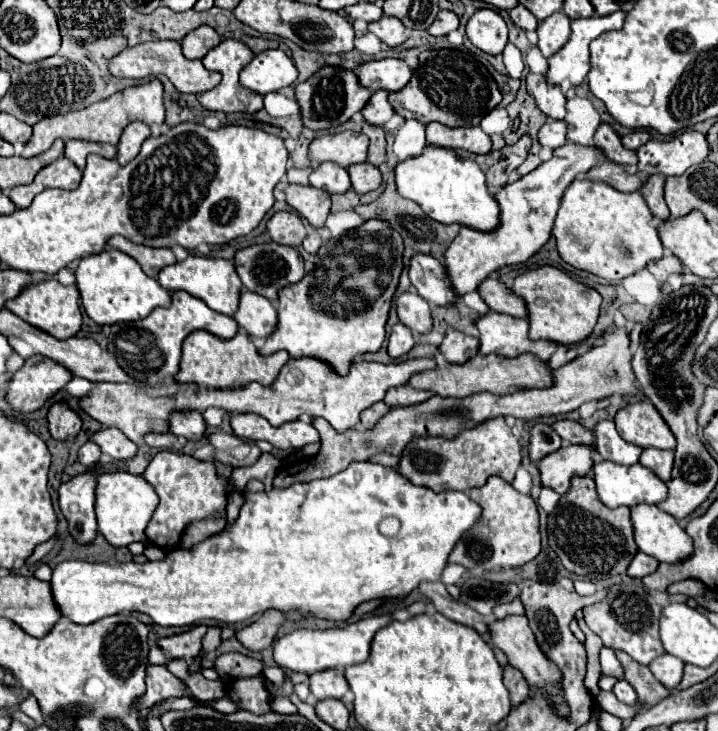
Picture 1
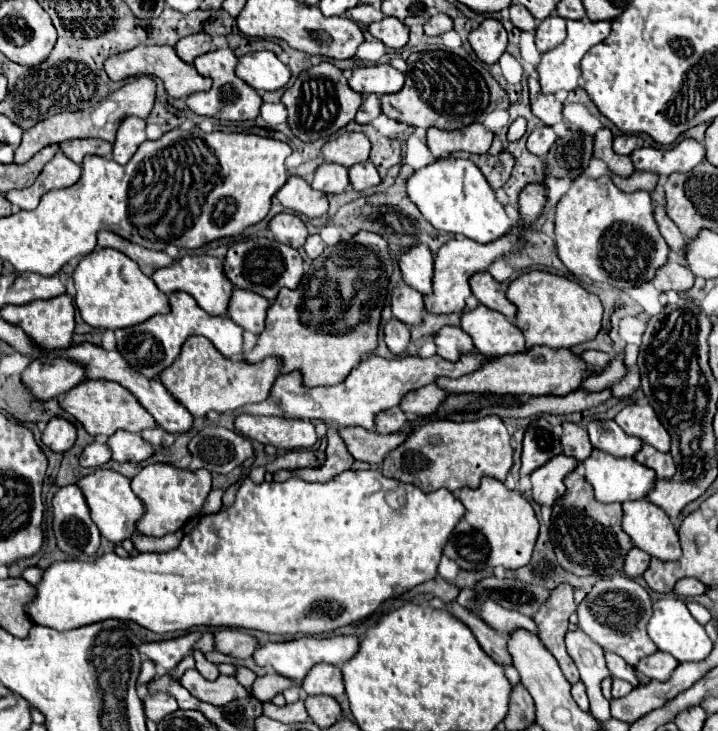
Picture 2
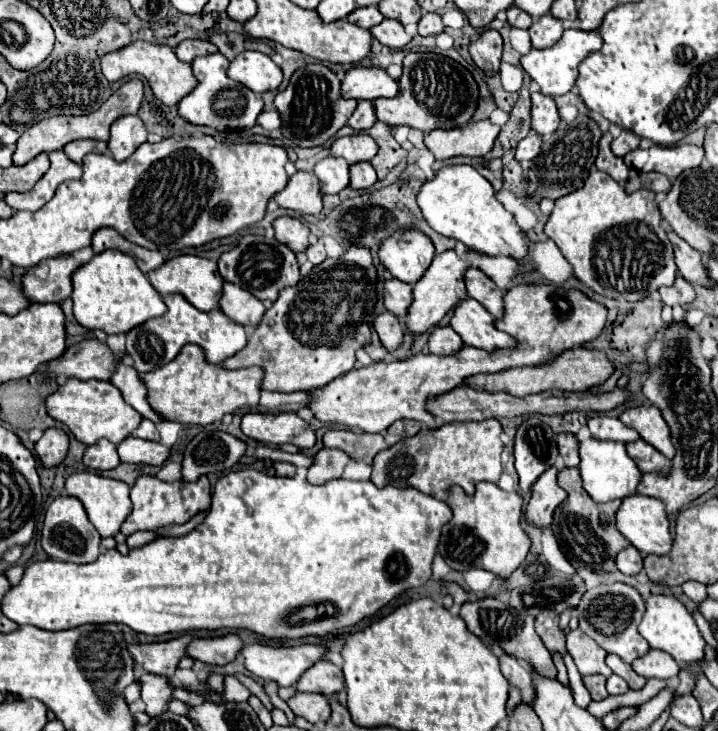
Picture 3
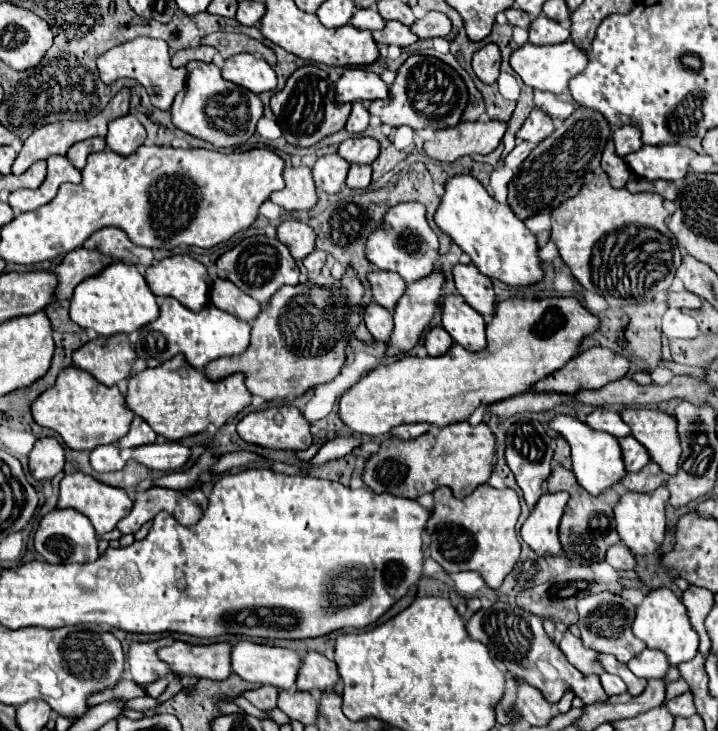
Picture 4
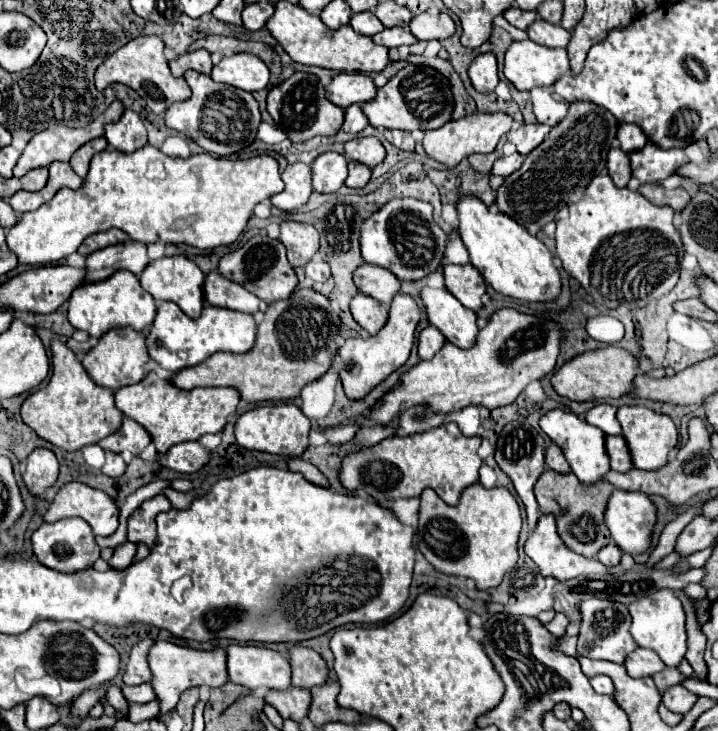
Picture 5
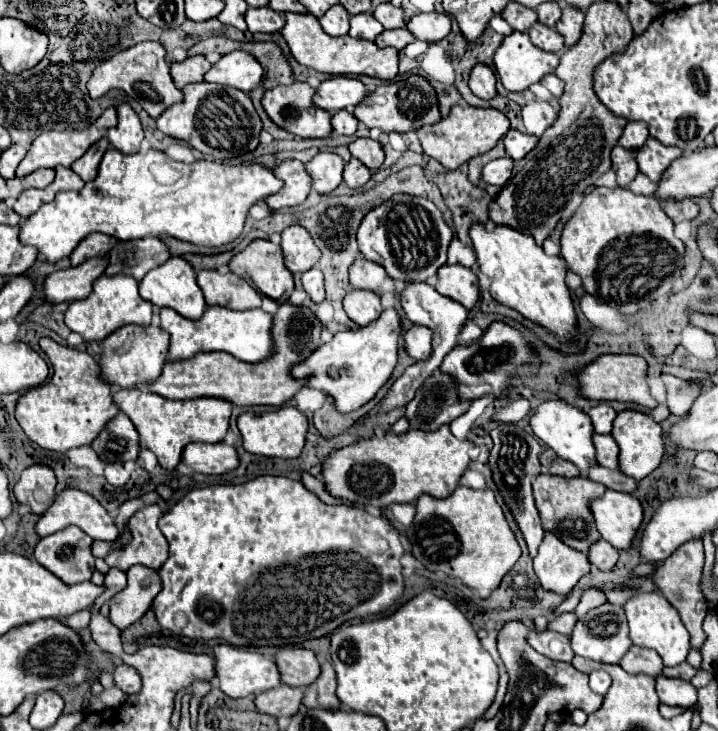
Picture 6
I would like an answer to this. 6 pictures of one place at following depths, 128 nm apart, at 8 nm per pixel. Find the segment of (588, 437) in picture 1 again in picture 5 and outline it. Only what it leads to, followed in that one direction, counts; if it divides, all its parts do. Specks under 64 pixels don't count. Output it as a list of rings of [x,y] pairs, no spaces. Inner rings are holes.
[[[554,444],[546,450],[546,466],[558,474],[568,474],[570,472],[570,464],[568,460],[564,458],[564,454],[560,452],[560,448],[556,448]]]

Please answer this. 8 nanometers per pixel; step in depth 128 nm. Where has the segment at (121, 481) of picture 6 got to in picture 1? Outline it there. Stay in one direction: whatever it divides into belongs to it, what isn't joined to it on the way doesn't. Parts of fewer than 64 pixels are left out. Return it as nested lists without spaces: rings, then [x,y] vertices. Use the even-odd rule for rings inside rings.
[[[86,442],[82,448],[80,448],[80,452],[78,452],[78,460],[80,460],[80,464],[84,464],[84,466],[92,466],[92,464],[96,464],[98,460],[100,460],[100,448],[94,444],[94,442]]]

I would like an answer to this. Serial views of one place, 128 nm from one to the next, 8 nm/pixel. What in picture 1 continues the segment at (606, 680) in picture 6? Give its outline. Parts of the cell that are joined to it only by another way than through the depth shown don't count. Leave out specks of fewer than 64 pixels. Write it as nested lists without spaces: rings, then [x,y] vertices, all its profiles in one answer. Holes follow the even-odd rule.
[[[618,680],[618,682],[614,684],[614,690],[612,690],[612,692],[614,692],[616,698],[618,698],[620,702],[624,702],[624,704],[634,704],[634,702],[638,700],[634,688],[632,688],[626,680]]]

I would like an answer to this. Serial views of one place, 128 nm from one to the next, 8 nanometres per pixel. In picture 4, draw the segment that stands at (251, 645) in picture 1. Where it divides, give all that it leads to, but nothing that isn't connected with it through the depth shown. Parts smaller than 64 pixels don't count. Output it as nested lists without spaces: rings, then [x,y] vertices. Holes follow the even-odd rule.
[[[174,642],[172,646],[160,648],[156,654],[170,666],[170,672],[186,678],[210,678],[226,680],[232,674],[230,668],[232,646],[228,642],[216,642],[208,646],[192,646],[186,642]]]

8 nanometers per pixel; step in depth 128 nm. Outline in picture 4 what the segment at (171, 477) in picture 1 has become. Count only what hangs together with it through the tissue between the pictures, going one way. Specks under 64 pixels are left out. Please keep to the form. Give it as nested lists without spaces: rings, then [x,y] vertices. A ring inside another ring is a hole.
[[[148,488],[136,494],[136,502],[126,518],[118,522],[118,530],[122,534],[134,534],[142,524],[152,520],[160,510],[170,512],[180,524],[192,526],[208,506],[208,498],[200,488],[196,490],[164,490],[164,488]]]

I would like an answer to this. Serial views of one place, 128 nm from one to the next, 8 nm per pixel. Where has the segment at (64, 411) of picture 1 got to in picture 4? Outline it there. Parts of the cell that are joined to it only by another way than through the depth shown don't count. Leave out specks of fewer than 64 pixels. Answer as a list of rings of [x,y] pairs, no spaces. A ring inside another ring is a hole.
[[[52,436],[40,438],[28,458],[28,468],[36,480],[52,480],[64,466],[64,448]]]

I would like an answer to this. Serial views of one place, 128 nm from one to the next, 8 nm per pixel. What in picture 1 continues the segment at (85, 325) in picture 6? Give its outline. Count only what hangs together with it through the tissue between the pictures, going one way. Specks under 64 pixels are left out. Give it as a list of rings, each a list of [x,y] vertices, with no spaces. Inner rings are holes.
[[[106,248],[100,254],[80,260],[76,270],[76,286],[86,314],[100,326],[134,322],[146,318],[154,308],[168,308],[170,304],[170,292],[164,290],[154,278],[148,278],[134,258],[114,248]]]

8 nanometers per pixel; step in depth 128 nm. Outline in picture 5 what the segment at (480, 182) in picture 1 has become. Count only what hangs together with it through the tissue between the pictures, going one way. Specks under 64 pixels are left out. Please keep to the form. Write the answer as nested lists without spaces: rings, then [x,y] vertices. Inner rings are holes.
[[[462,196],[456,206],[460,218],[460,238],[470,254],[470,264],[482,274],[496,292],[522,302],[552,302],[560,296],[560,272],[554,266],[554,254],[528,230],[502,212],[492,212],[478,198]]]

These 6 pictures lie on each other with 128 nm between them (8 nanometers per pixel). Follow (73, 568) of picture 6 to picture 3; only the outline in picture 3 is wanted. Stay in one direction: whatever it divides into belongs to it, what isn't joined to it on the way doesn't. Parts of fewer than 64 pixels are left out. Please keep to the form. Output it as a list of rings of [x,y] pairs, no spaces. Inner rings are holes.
[[[60,496],[48,506],[44,526],[42,526],[40,544],[42,544],[42,550],[52,560],[60,560],[60,562],[88,564],[88,562],[94,562],[100,554],[100,534],[88,520],[80,500],[76,500],[72,496]]]

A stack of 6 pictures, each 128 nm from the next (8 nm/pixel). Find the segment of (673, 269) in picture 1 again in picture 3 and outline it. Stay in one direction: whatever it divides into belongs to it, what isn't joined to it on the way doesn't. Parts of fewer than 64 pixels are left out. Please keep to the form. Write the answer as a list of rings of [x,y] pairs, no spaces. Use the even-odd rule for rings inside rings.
[[[676,276],[676,282],[672,288],[660,288],[658,292],[662,296],[662,302],[668,306],[676,306],[676,304],[686,306],[686,304],[694,302],[694,298],[696,298],[692,284],[688,284],[686,280],[680,280],[680,276]]]

